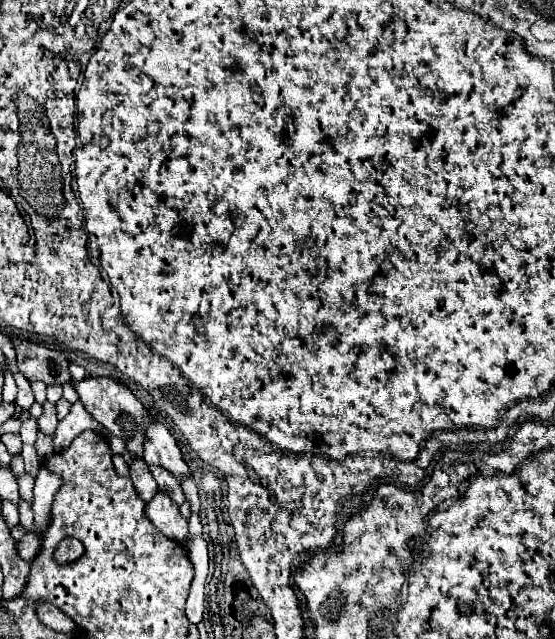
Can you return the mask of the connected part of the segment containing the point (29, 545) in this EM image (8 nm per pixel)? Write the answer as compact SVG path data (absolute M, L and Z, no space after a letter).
M27 532L25 537L17 543L17 549L19 549L19 555L25 559L25 561L33 561L37 551L41 547L41 539L34 532Z

